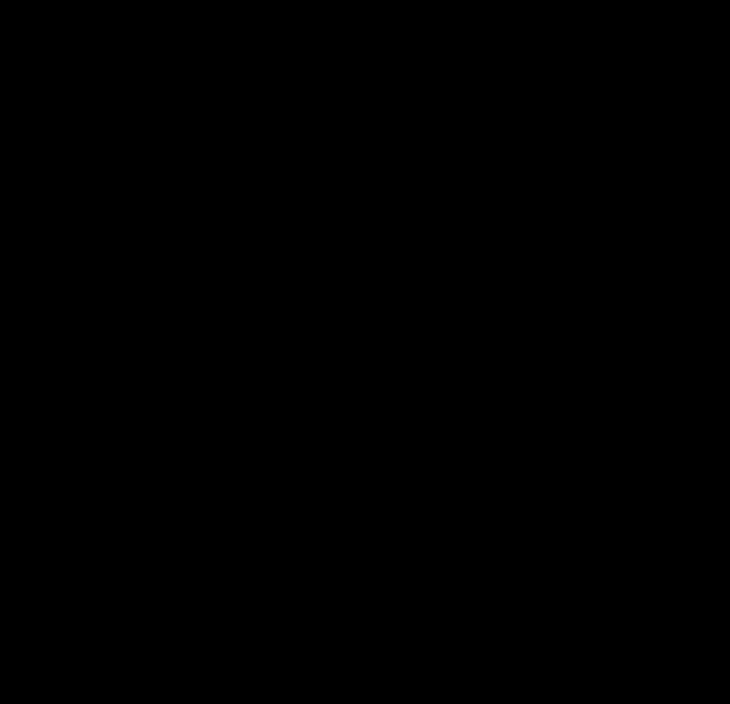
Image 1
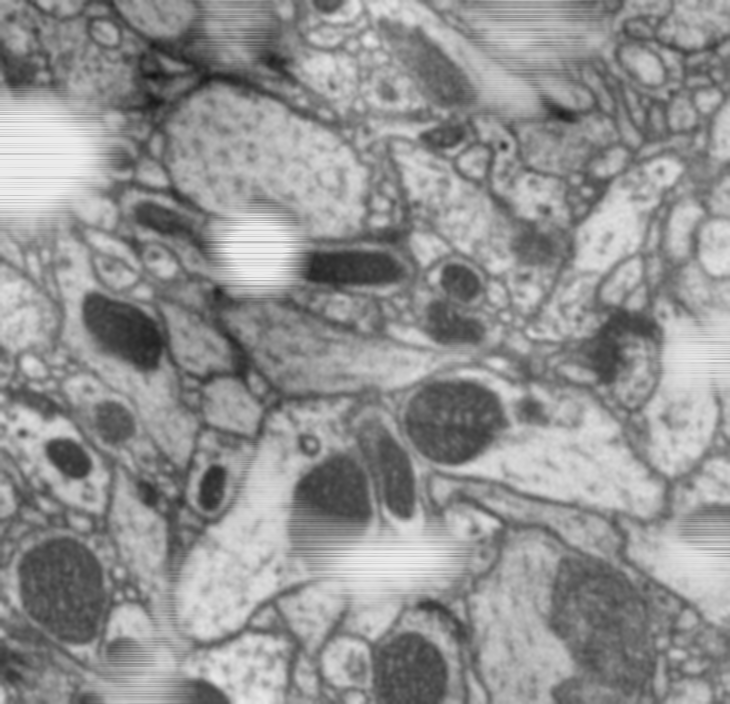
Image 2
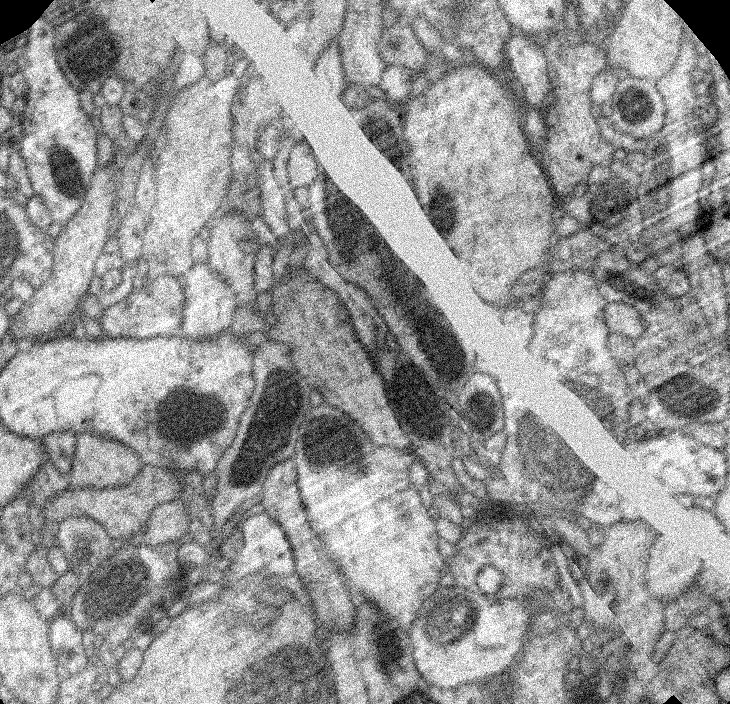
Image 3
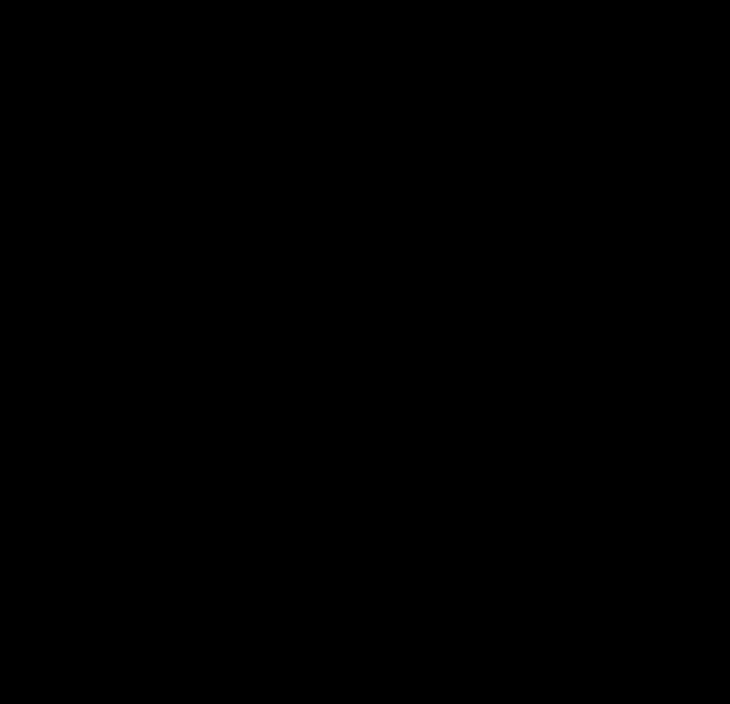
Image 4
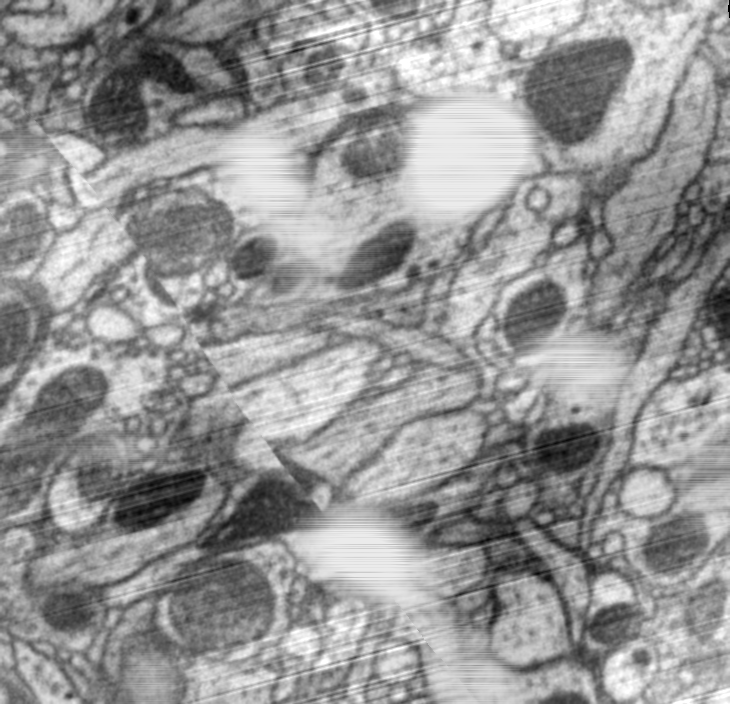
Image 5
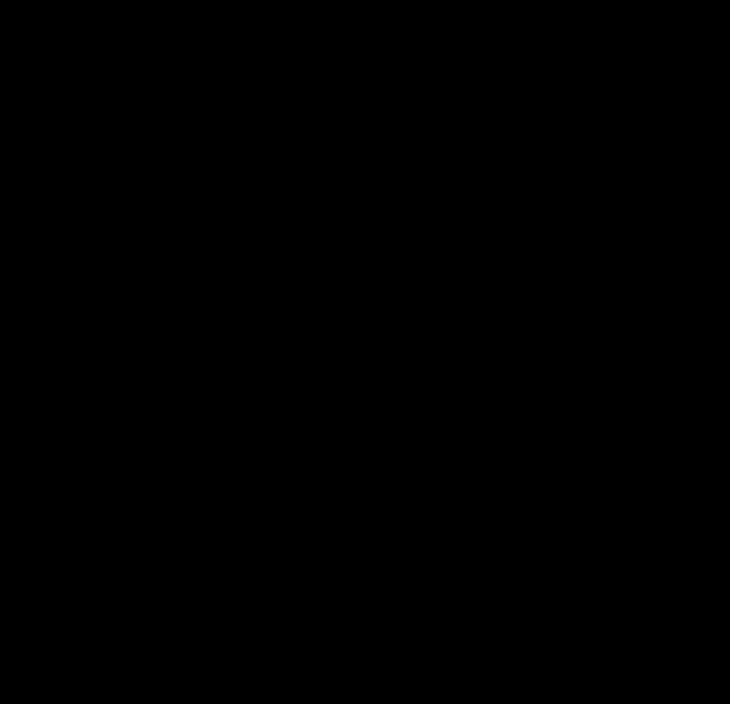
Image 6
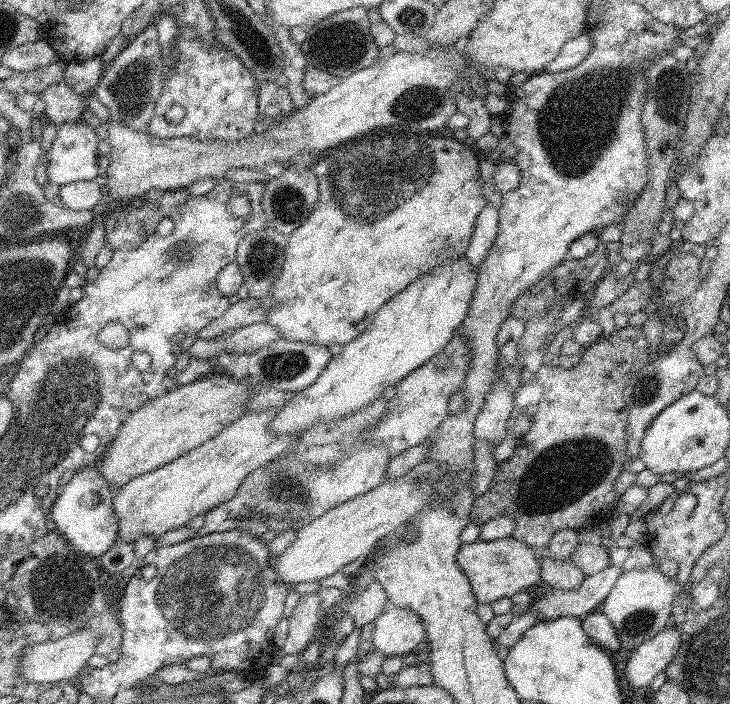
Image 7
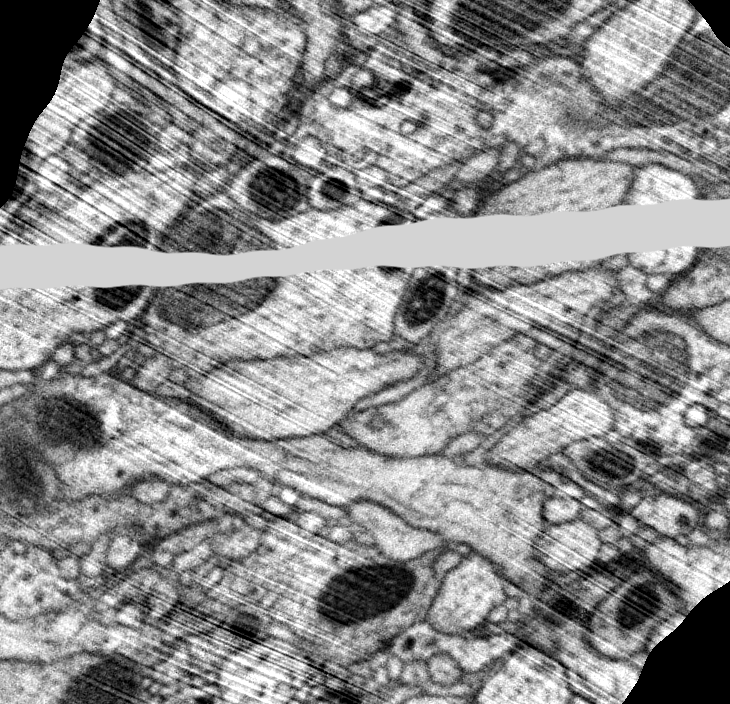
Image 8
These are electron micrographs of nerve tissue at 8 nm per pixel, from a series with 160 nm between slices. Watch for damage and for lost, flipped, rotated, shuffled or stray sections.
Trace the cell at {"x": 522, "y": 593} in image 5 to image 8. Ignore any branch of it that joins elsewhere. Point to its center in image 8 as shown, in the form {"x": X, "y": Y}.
{"x": 524, "y": 699}

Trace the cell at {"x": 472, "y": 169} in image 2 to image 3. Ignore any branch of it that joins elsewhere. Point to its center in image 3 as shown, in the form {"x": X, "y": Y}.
{"x": 623, "y": 319}

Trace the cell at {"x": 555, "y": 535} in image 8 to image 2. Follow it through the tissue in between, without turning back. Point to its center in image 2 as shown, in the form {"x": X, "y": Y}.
{"x": 346, "y": 662}

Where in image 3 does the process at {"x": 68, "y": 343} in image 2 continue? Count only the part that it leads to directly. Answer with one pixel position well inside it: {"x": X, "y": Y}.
{"x": 193, "y": 170}

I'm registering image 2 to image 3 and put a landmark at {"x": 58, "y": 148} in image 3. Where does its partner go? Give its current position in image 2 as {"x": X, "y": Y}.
{"x": 32, "y": 440}

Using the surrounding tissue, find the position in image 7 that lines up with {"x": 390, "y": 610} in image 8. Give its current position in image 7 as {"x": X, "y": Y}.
{"x": 561, "y": 510}

